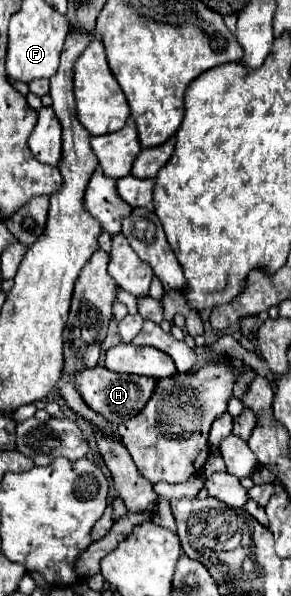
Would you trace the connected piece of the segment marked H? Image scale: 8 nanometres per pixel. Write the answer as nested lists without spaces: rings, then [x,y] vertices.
[[[97,364],[95,368],[89,370],[81,370],[81,374],[73,374],[73,378],[69,378],[69,382],[73,382],[73,386],[77,386],[83,402],[93,408],[97,414],[101,414],[105,420],[109,420],[109,424],[117,426],[119,422],[123,422],[125,418],[135,416],[151,398],[157,380],[155,378],[147,378],[147,376],[133,376],[133,374],[117,374],[111,370],[105,370],[103,364]]]

